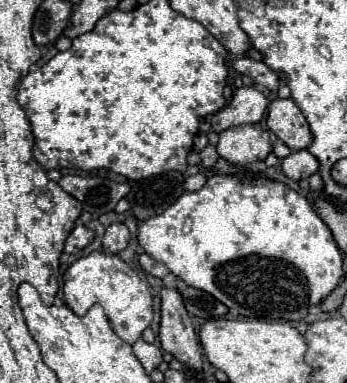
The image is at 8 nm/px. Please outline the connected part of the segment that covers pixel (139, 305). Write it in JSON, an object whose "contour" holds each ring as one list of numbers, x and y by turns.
{"contour":[[95,251,77,259,63,275,63,295,67,307,71,307,71,311,75,311,79,317,83,317,95,303,99,303,105,309,105,315,117,337,129,345,137,343,153,321,153,299,147,283,117,255]]}

